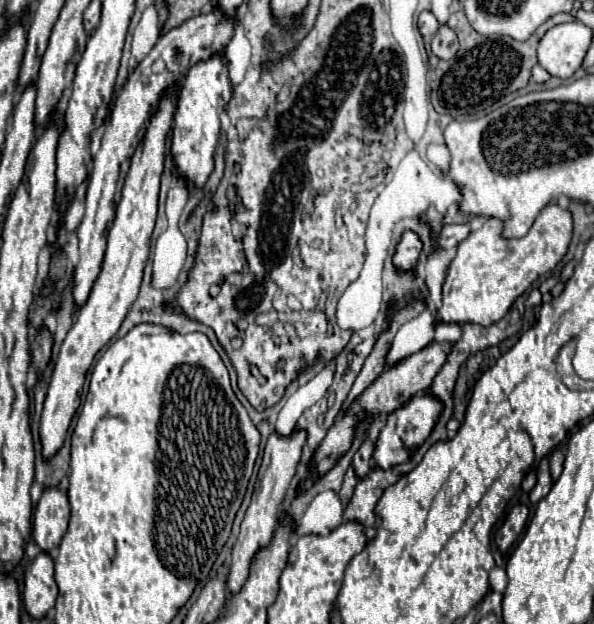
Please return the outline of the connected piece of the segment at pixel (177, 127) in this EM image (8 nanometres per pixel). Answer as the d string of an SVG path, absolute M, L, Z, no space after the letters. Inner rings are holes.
M213 53L211 57L195 63L183 83L179 93L179 103L173 121L173 141L171 151L175 159L175 171L181 173L189 183L203 185L213 171L213 149L219 139L219 115L233 97L233 85L227 73L227 63L223 53Z

